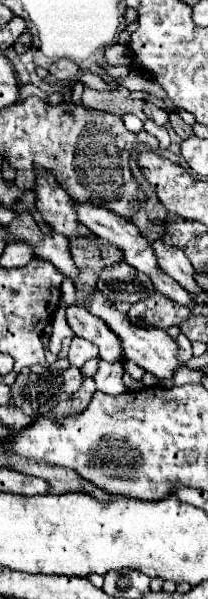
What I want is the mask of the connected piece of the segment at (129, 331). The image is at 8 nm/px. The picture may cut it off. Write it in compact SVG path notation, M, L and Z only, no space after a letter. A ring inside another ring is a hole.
M95 290L93 298L91 298L91 304L87 308L91 314L99 316L105 324L109 324L109 328L121 338L123 342L123 348L125 348L125 358L135 362L137 366L141 366L145 372L157 376L157 378L173 378L175 370L177 368L183 368L185 364L177 358L177 352L179 352L179 344L175 338L171 338L165 330L159 330L159 328L139 328L135 324L131 324L127 320L125 314L117 312L115 308L111 308L111 302L107 298L103 298L103 294L99 290Z

